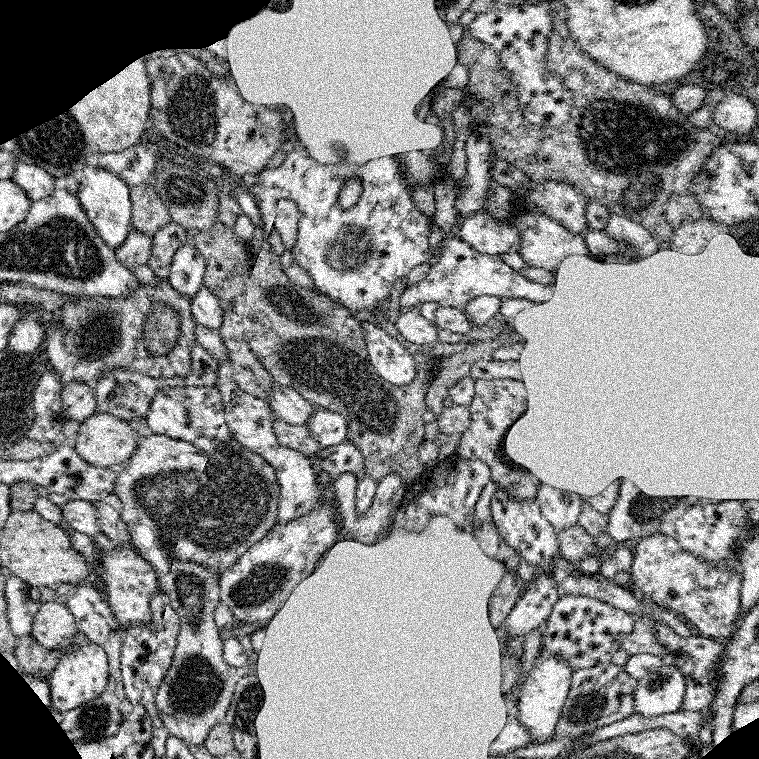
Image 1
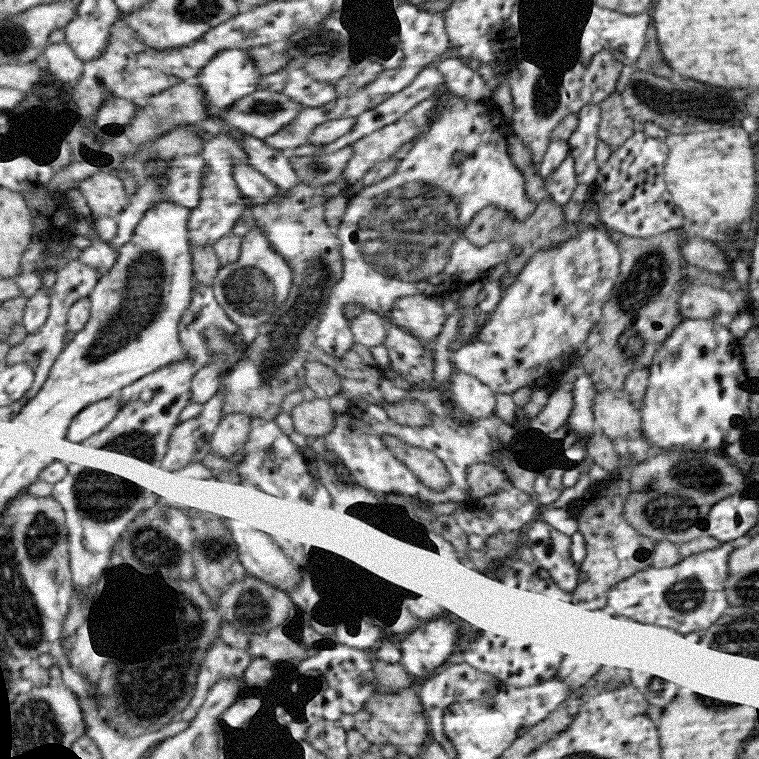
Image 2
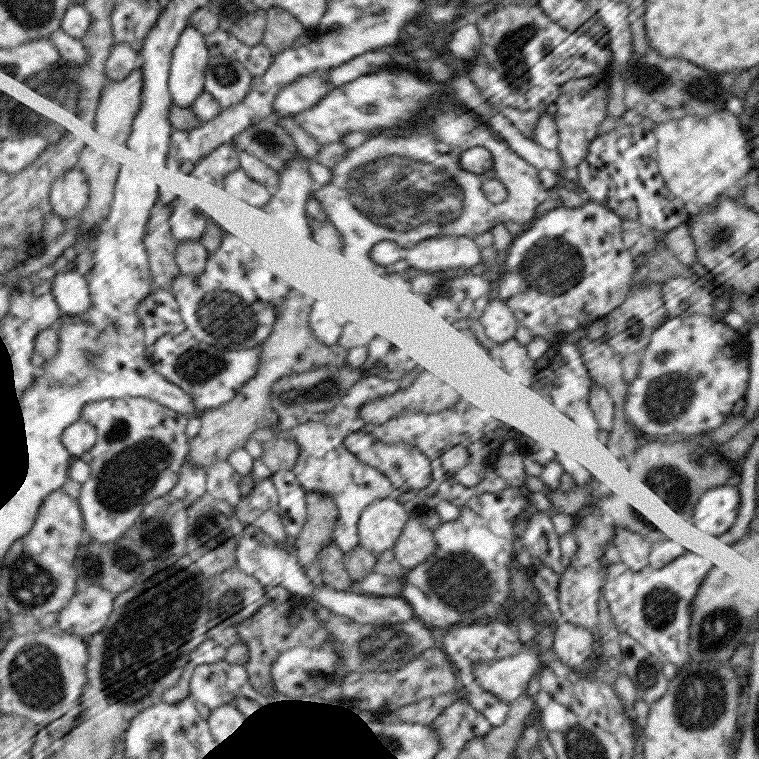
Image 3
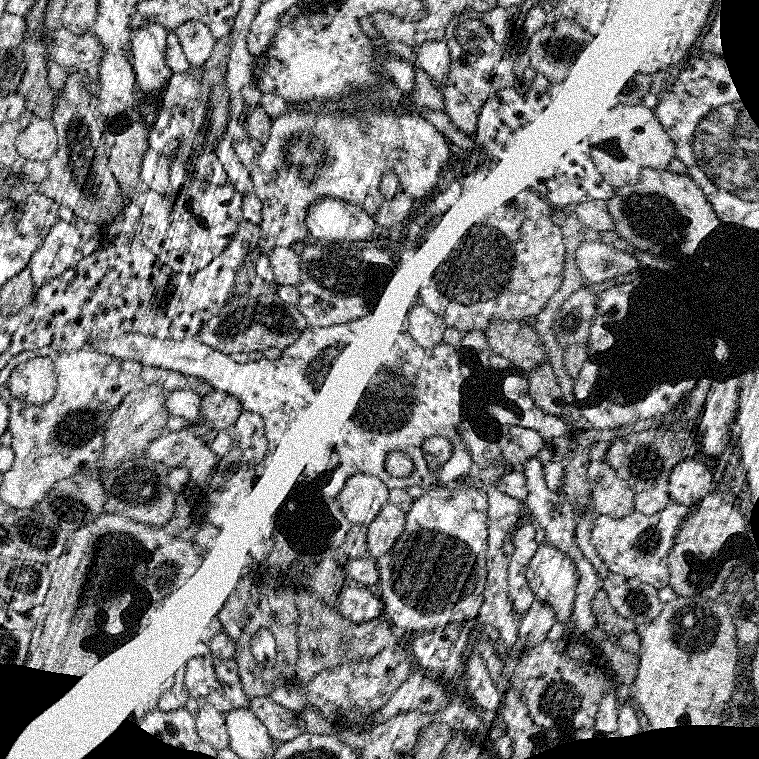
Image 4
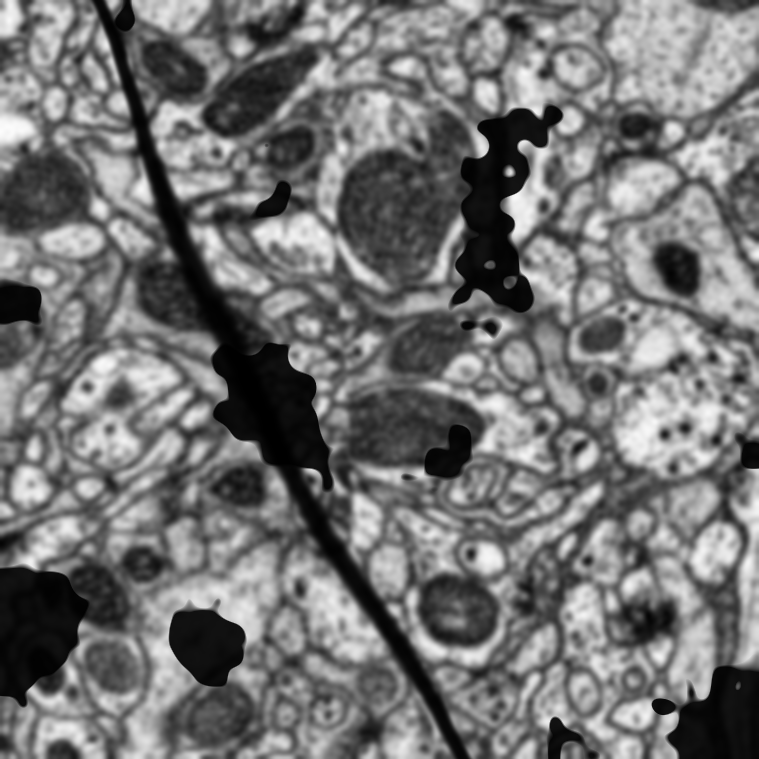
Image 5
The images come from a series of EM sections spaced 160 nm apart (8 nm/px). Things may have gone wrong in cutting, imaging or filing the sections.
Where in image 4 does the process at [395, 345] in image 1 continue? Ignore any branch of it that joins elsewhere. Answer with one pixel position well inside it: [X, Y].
[305, 155]

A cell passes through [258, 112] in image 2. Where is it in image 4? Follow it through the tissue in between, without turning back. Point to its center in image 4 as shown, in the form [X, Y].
[197, 41]

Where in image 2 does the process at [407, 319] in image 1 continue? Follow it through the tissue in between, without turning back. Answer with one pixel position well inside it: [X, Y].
[370, 329]

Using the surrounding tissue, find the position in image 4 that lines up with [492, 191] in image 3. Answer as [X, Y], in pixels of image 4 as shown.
[386, 154]

